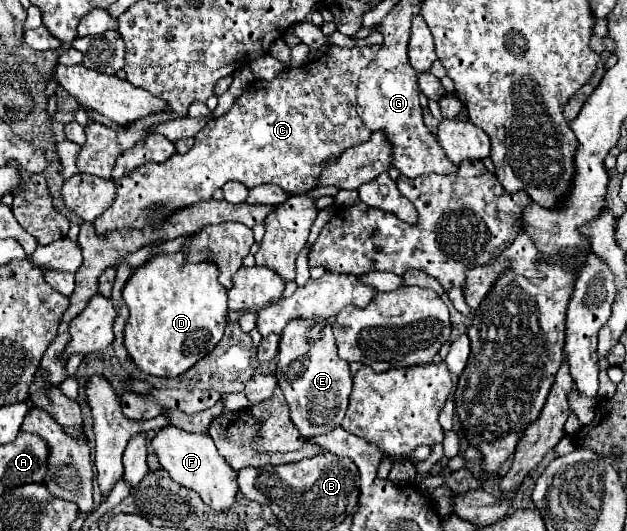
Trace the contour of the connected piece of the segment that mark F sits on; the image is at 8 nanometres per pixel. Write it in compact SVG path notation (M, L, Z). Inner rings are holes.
M167 425L157 433L157 437L151 443L159 457L161 467L171 475L173 481L197 491L199 497L203 499L203 503L207 503L215 513L227 513L233 507L235 495L239 491L237 471L233 471L231 465L219 455L219 451L209 435L185 433L185 431L179 431L177 427Z

